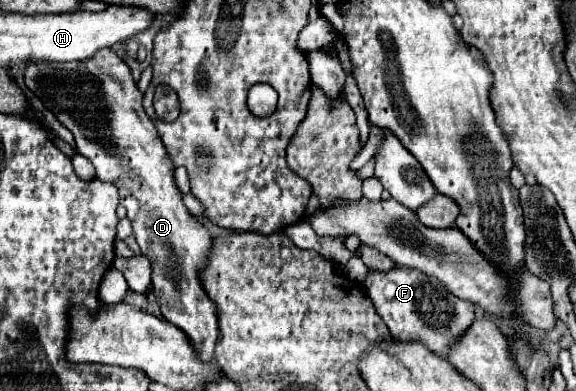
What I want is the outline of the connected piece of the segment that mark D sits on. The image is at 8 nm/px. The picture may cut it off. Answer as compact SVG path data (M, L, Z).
M103 48L95 52L93 58L83 62L31 62L25 68L25 84L43 100L43 104L57 116L57 120L73 132L77 152L93 162L97 178L119 188L119 202L127 210L127 218L131 220L141 254L151 262L153 294L159 302L163 318L185 332L201 362L211 362L219 334L217 314L213 302L207 298L207 294L203 294L199 282L199 268L207 264L211 250L211 234L189 214L181 200L181 192L173 184L175 168L163 150L163 142L155 130L155 124L143 110L143 94L137 90L129 66L111 48Z

